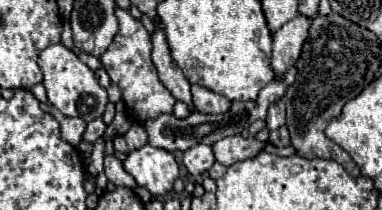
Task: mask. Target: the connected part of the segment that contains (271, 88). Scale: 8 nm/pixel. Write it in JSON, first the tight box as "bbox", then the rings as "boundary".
{"bbox":[145,68,297,152],"boundary":[[[291,68],[283,80],[275,80],[271,82],[267,88],[261,90],[261,94],[257,96],[257,100],[251,100],[251,102],[233,102],[231,108],[225,112],[225,114],[201,114],[201,112],[193,112],[191,116],[179,120],[175,118],[173,114],[161,114],[159,118],[155,120],[147,120],[145,122],[145,130],[149,134],[149,144],[155,146],[155,148],[163,148],[167,152],[175,152],[175,150],[187,150],[195,144],[215,144],[219,142],[221,138],[227,138],[227,136],[235,136],[235,134],[241,134],[243,130],[247,130],[255,120],[265,120],[267,116],[267,106],[271,102],[275,102],[279,96],[283,96],[285,88],[289,84],[293,84],[297,78],[295,74],[295,68]]]}

